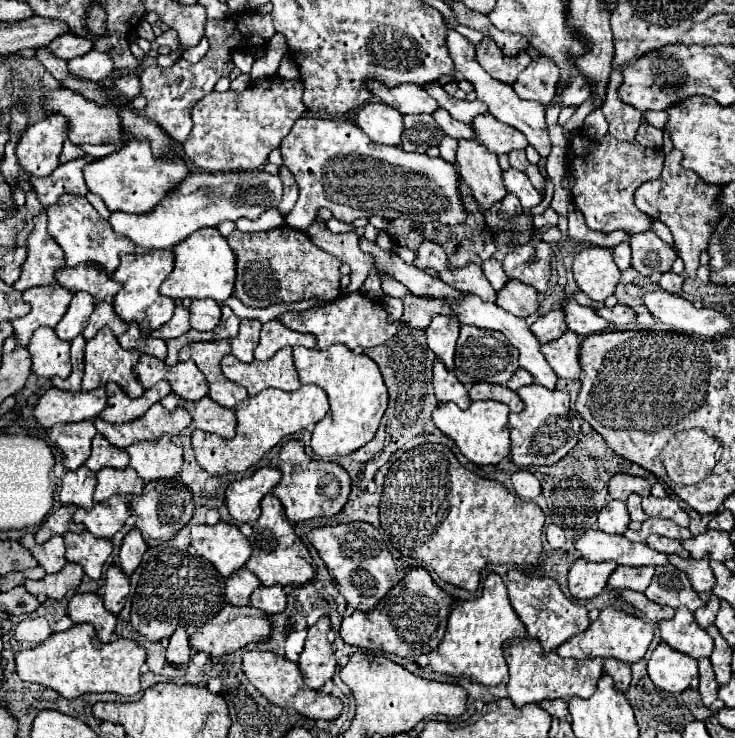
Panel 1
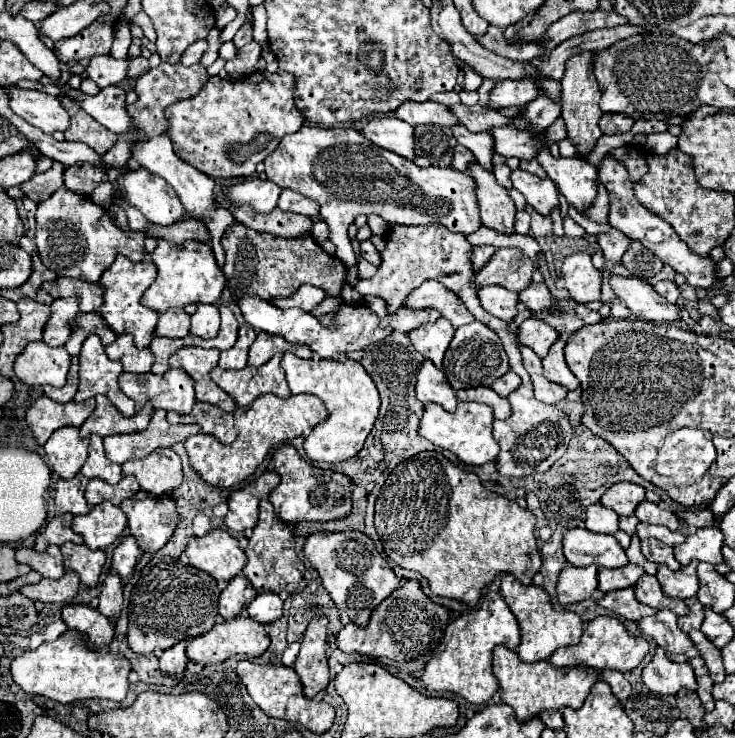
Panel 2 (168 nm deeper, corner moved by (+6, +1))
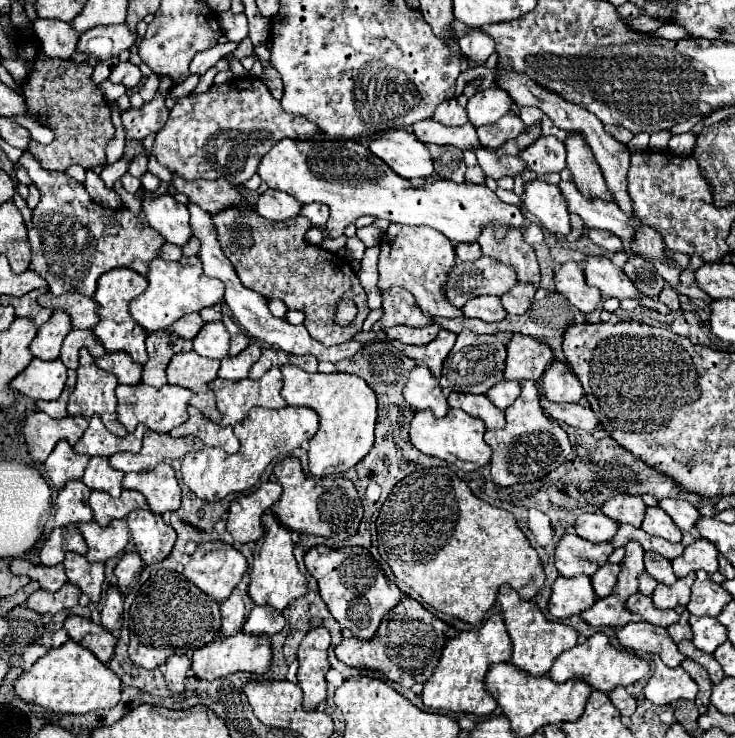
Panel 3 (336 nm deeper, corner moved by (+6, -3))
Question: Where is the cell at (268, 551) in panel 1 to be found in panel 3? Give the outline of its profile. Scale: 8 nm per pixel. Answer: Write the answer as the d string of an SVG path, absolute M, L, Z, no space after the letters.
M266 511L262 515L262 525L264 525L264 537L256 543L256 549L254 549L254 563L250 569L248 593L256 605L272 605L274 609L282 611L290 601L298 599L300 595L308 591L308 581L300 573L296 559L292 555L294 541L292 541L290 529L278 523L272 511Z

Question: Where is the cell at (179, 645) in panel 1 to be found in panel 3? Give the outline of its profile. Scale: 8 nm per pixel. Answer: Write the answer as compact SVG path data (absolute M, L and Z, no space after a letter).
M172 655L166 661L164 679L166 679L166 685L170 691L174 691L174 693L184 691L184 681L188 675L190 675L190 659L186 655Z

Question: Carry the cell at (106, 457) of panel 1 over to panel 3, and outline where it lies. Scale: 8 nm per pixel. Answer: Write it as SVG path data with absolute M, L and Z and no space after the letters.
M98 455L98 457L90 459L90 463L86 467L86 473L82 477L82 483L86 483L88 489L106 491L112 497L118 497L120 491L122 491L122 477L124 477L124 473L112 469L108 465L108 459L102 459Z

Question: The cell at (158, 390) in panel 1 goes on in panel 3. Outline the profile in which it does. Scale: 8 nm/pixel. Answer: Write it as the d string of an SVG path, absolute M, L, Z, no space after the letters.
M94 415L90 419L90 427L84 431L84 435L74 445L74 451L90 455L90 457L92 455L110 457L110 455L114 455L118 451L136 453L142 447L144 431L146 431L146 427L140 423L134 433L128 433L126 437L116 437L114 433L106 431L106 425L102 423L102 419L98 419L98 415Z

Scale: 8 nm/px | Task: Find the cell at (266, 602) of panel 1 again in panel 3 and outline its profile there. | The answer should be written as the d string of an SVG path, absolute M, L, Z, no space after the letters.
M256 605L244 623L244 631L250 635L274 635L284 629L284 615L274 607Z

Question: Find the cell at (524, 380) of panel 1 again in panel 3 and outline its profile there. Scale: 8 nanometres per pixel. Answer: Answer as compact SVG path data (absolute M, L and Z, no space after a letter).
M500 381L498 385L490 387L490 391L486 393L488 399L498 407L498 409L506 409L510 407L516 397L520 395L520 383L510 383L510 381Z

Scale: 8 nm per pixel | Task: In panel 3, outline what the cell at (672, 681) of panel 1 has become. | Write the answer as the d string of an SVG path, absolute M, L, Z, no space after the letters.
M652 655L652 663L654 663L654 673L644 687L646 699L650 699L656 705L668 705L678 699L696 697L698 685L686 671L682 671L682 667L670 669L662 663L658 655Z

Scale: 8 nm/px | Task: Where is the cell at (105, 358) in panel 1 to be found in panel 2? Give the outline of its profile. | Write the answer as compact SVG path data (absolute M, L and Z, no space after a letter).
M90 335L80 353L80 387L74 395L76 403L82 403L96 395L106 395L110 403L124 415L134 415L134 403L118 391L118 375L122 373L122 365L106 359L104 345L96 335Z

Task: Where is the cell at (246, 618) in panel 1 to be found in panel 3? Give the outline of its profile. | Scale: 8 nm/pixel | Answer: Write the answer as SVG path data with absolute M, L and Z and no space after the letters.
M238 631L232 637L216 637L206 647L198 647L192 655L192 671L196 677L212 681L218 677L226 677L236 671L250 671L250 673L266 673L270 665L272 649L270 649L270 637L266 635L246 635L244 631Z

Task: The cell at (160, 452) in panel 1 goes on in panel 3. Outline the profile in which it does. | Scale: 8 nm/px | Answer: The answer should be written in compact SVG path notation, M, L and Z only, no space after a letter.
M160 463L160 467L154 467L154 471L126 473L122 487L140 491L146 497L152 513L162 515L180 507L182 489L170 463Z

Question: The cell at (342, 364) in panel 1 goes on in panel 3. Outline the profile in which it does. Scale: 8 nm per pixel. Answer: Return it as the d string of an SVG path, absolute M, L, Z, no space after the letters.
M294 365L280 367L284 375L282 397L288 405L306 405L320 415L318 435L310 439L308 461L310 473L314 477L324 477L332 473L344 473L354 467L374 445L374 425L376 425L376 395L370 391L364 379L346 373L306 373Z

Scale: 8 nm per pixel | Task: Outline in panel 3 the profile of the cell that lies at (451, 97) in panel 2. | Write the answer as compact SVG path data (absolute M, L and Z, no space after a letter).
M450 99L450 101L440 103L436 107L434 119L436 121L442 121L446 125L464 125L466 123L466 109L460 107L456 99Z

